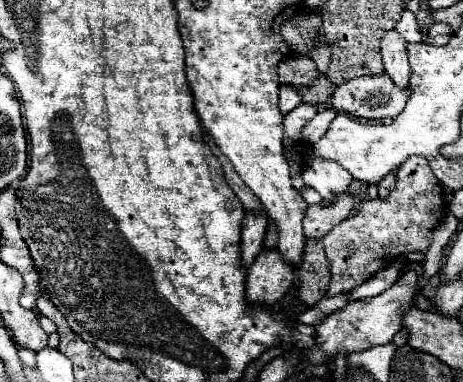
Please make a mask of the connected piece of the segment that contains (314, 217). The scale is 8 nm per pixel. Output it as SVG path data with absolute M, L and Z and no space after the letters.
M351 192L339 194L339 196L335 196L335 200L321 200L319 204L309 206L305 220L303 220L305 238L313 238L313 240L323 238L329 230L333 230L335 224L349 218L351 210L353 210Z

